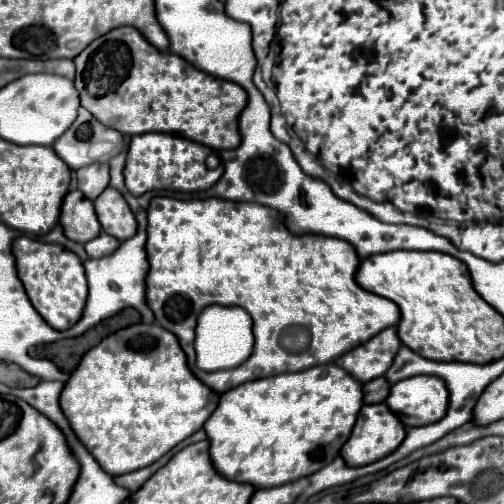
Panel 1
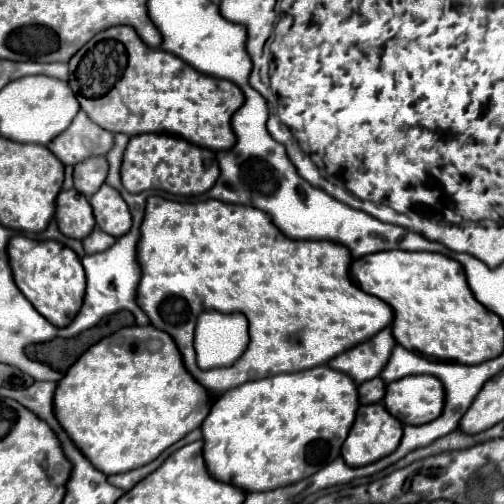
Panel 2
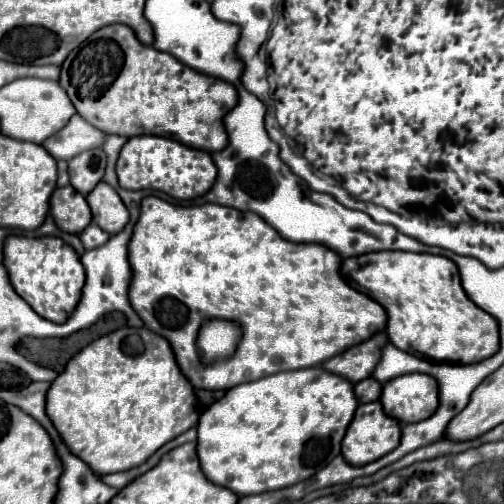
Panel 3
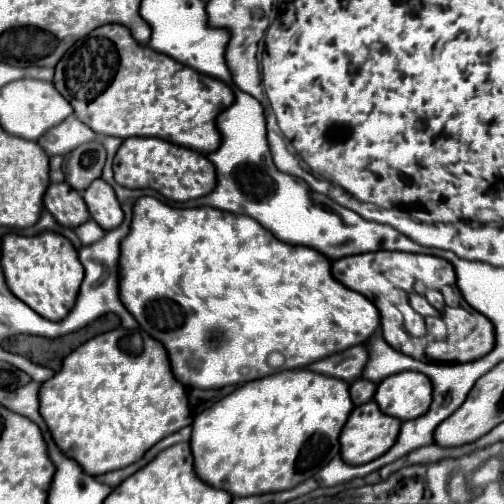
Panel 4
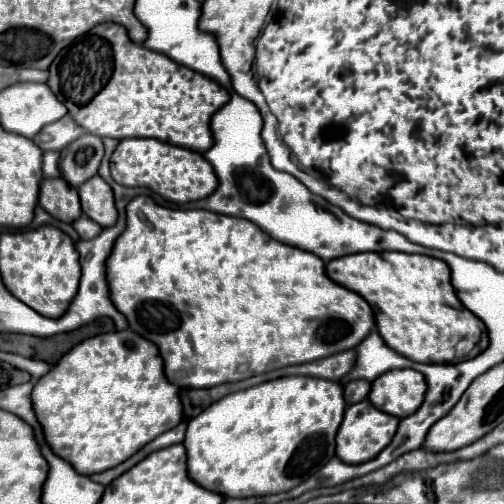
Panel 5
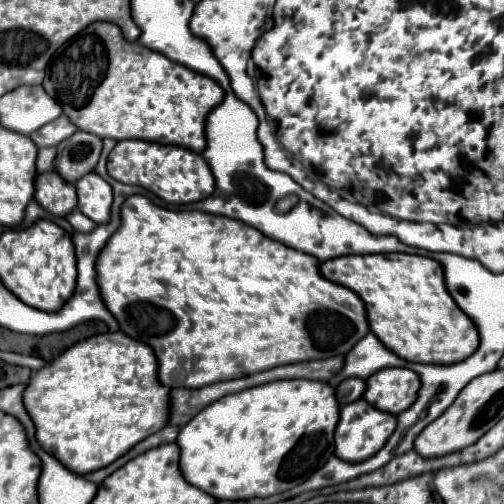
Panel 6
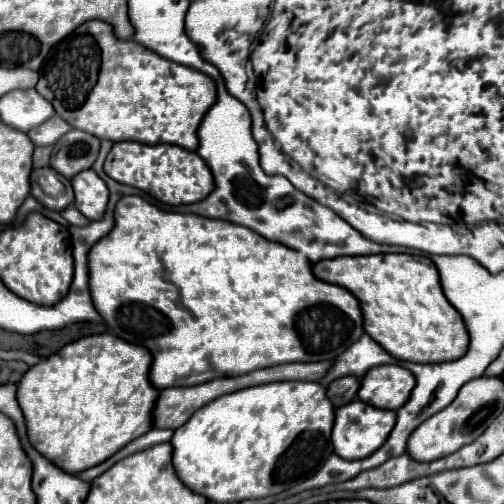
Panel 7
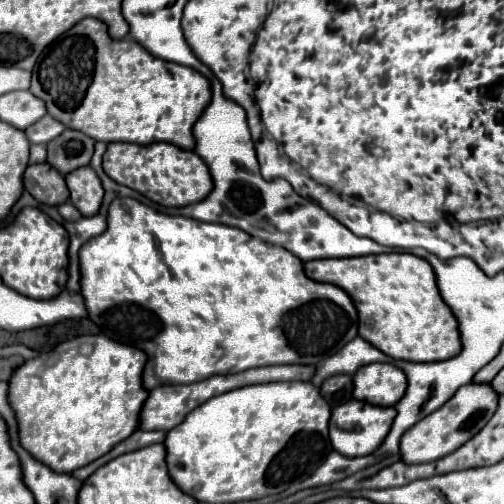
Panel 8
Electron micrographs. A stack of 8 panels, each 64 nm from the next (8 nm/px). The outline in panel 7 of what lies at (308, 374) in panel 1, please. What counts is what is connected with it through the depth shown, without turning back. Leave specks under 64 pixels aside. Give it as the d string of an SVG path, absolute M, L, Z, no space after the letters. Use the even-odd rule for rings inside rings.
M272 382L252 386L220 396L220 400L212 400L212 404L194 412L184 426L176 428L170 438L172 464L180 482L210 502L266 498L310 478L326 462L326 458L334 452L330 440L332 424L334 406L326 396L326 388L318 382Z

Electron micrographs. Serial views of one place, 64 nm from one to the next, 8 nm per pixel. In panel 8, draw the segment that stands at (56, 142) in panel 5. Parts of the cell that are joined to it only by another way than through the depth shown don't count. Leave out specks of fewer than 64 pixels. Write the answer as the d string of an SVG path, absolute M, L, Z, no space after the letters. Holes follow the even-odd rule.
M46 114L44 120L38 120L36 124L32 124L32 128L26 128L24 132L32 144L48 144L58 134L62 134L62 130L64 130L64 124L60 124L58 120Z

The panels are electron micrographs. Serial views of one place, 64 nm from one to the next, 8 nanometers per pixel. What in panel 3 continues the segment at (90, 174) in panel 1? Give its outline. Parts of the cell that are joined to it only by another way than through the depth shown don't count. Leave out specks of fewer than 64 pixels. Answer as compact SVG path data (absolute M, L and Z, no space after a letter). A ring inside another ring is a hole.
M102 148L80 152L80 156L74 156L72 160L68 160L70 184L80 194L86 196L102 180L104 168L106 168L106 154Z

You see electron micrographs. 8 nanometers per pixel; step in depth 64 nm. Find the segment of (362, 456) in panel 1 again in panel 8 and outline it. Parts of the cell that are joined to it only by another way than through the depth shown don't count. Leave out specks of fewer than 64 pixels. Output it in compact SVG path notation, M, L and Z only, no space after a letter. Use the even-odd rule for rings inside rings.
M348 400L346 404L340 404L332 410L330 418L330 442L336 452L356 458L356 456L368 456L372 454L388 434L392 422L396 418L394 406L374 406L362 400Z

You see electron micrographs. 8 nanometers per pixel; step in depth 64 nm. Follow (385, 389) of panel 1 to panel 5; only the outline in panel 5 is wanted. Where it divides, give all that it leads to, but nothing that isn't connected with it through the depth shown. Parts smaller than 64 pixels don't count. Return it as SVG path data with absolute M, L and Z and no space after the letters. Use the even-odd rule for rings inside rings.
M350 380L342 386L342 390L344 390L346 404L356 404L356 402L362 402L368 396L370 382L368 380Z

